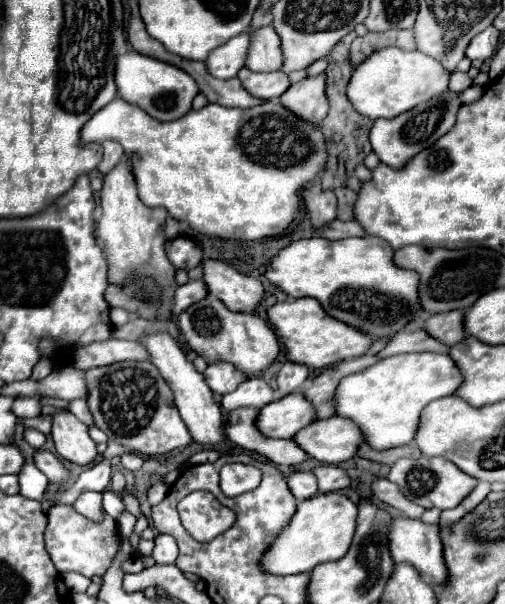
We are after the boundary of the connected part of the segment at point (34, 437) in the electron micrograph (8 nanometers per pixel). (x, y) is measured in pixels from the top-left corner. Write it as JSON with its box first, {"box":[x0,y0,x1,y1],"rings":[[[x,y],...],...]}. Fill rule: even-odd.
{"box":[24,428,46,448],"rings":[[[26,428],[24,430],[24,442],[28,442],[32,448],[42,448],[44,446],[44,442],[46,442],[46,436],[40,430],[32,430],[32,428]]]}

